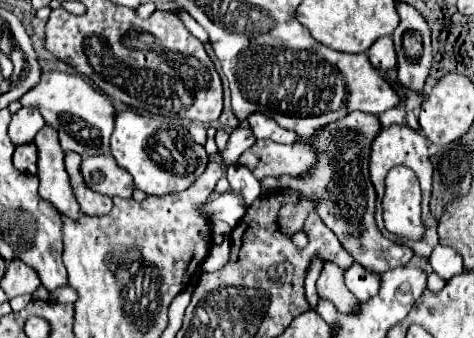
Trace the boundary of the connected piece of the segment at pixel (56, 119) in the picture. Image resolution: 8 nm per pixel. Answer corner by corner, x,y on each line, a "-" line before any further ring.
49,72
41,82
21,98
23,106
37,106
47,124
59,132
59,142
65,150
77,152
81,158
109,154
109,138
115,124
115,108
111,100
97,92
83,76
67,72

